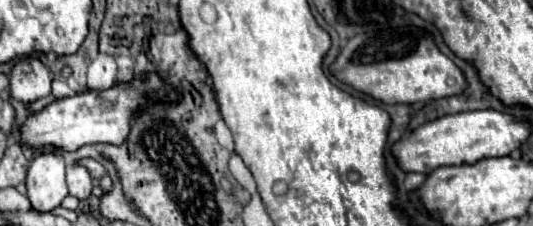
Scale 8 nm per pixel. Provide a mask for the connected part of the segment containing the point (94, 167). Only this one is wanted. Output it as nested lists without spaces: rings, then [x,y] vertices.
[[[87,157],[87,159],[81,159],[81,161],[79,161],[79,165],[83,165],[83,167],[87,167],[93,179],[101,179],[101,177],[105,175],[105,167],[103,167],[103,165],[99,163],[99,161],[95,161],[95,159],[91,159],[91,157]]]

